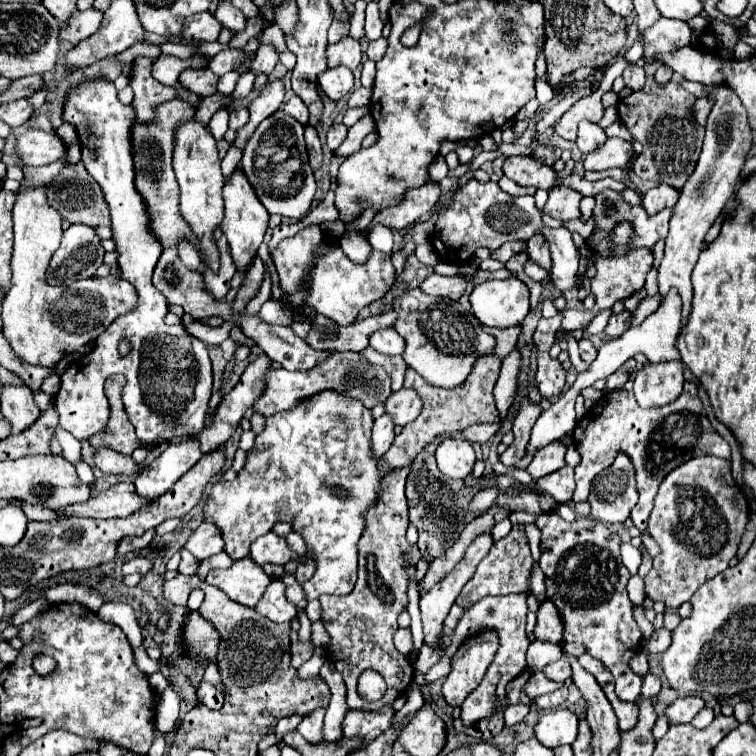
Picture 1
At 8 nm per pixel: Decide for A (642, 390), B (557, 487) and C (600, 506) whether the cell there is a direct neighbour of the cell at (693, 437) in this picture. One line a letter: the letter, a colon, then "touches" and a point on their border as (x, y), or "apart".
A: touches (657, 406)
B: touches (575, 485)
C: touches (634, 478)

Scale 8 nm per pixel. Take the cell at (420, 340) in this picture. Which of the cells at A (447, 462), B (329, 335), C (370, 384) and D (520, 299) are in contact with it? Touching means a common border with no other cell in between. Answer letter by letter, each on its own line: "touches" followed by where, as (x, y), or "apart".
A: apart
B: touches (395, 318)
C: apart
D: touches (476, 318)

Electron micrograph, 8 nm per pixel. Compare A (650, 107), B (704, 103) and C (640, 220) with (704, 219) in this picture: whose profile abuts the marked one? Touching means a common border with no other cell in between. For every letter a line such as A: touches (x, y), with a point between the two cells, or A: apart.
A: touches (697, 158)
B: touches (710, 109)
C: touches (669, 223)

